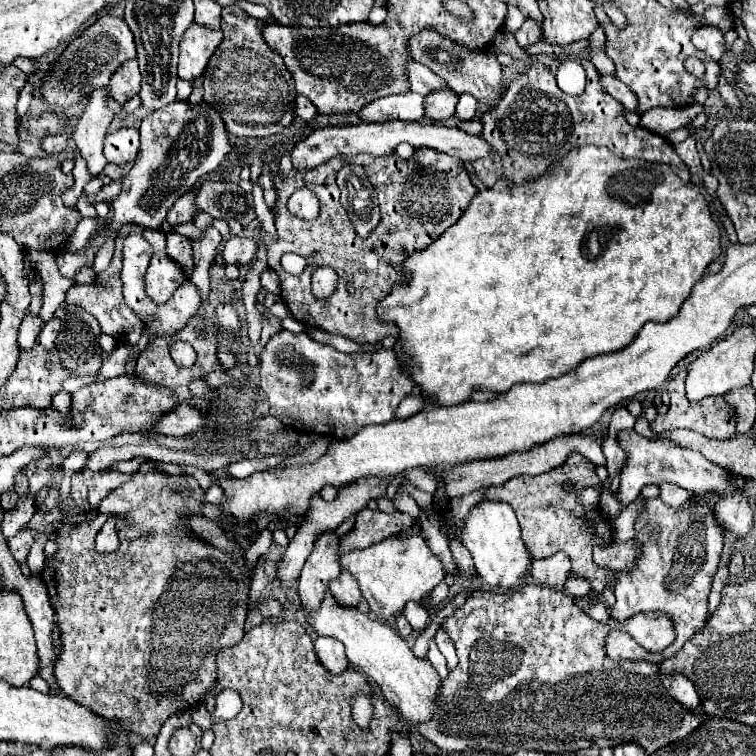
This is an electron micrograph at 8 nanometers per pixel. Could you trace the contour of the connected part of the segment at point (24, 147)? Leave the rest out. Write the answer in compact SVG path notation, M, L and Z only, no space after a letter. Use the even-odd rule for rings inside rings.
M34 140L34 142L21 141L18 146L19 146L20 152L27 157L46 158L47 156L47 153L39 147L38 140Z

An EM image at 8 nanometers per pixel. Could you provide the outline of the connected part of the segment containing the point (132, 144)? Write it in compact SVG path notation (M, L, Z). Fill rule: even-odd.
M121 128L105 138L107 164L125 164L139 154L139 128Z

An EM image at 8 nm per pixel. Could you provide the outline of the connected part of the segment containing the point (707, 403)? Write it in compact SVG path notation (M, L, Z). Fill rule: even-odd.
M683 368L673 380L669 380L667 384L667 392L671 398L669 410L665 414L659 414L653 422L651 428L661 434L667 430L675 430L675 428L689 428L689 430L697 430L699 434L705 434L707 438L717 438L717 440L727 440L731 436L735 436L735 420L731 416L731 406L723 404L721 396L711 396L711 398L703 398L699 402L689 402L685 396L685 376L687 370Z

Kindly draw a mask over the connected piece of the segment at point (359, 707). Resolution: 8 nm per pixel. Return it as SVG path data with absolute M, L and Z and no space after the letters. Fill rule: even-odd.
M355 694L355 696L351 698L351 704L353 704L355 722L357 722L361 728L367 728L367 726L369 726L369 720L371 720L371 714L373 714L373 708L371 708L369 698L365 698L365 696L361 696L361 694Z

